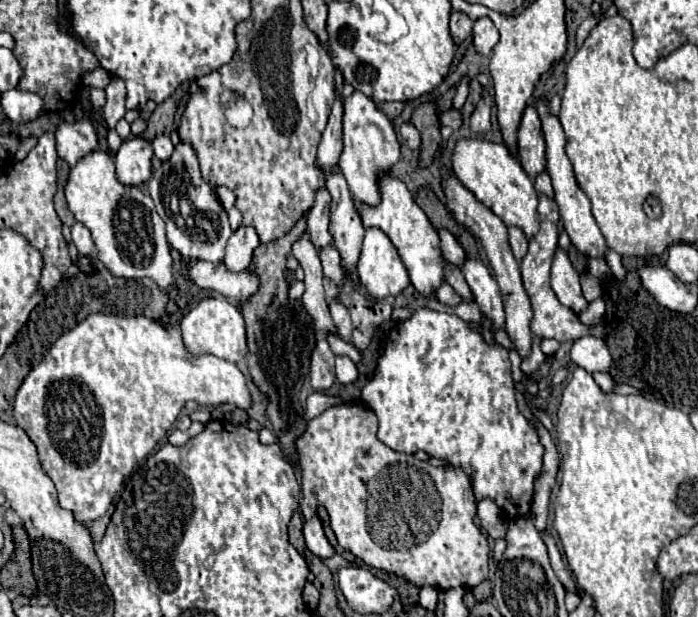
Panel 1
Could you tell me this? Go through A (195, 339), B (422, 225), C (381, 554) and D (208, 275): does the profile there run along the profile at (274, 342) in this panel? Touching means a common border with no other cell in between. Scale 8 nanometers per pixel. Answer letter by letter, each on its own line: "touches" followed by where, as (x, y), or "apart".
A: touches (245, 331)
B: apart
C: touches (295, 442)
D: touches (256, 287)

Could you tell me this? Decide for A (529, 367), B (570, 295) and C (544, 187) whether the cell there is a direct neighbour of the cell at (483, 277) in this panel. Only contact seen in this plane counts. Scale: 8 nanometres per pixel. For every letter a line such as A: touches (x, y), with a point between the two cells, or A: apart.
A: apart
B: apart
C: apart

